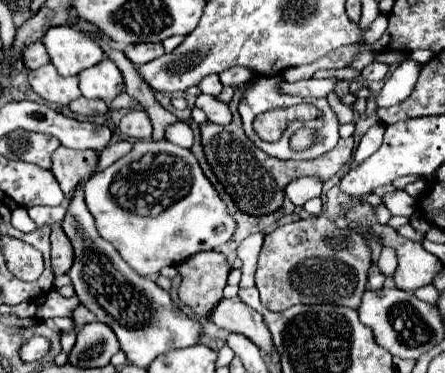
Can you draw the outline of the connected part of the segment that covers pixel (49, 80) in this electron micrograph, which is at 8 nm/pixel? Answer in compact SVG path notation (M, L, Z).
M51 63L29 71L27 79L29 79L31 89L39 97L43 97L45 101L57 103L57 105L67 105L69 101L81 95L77 77L61 77Z

